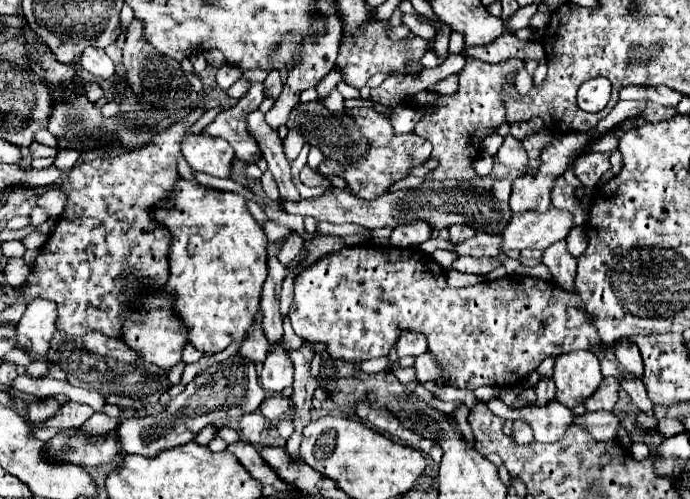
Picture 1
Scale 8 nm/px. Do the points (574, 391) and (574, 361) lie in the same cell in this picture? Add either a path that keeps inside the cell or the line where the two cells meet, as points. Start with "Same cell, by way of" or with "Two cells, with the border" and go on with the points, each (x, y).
Same cell, by way of (575, 376)

